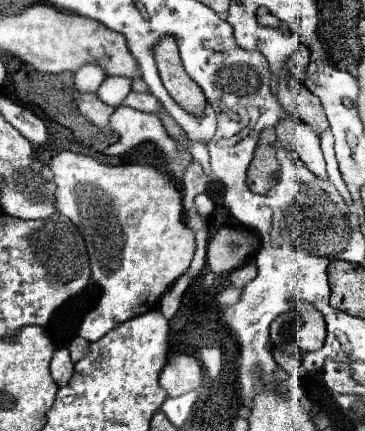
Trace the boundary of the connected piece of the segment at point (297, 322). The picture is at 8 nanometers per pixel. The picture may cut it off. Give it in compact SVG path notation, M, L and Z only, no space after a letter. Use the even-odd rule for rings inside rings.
M296 302L294 308L278 316L270 326L274 348L300 358L304 352L320 350L326 340L326 324L320 312L308 302Z

